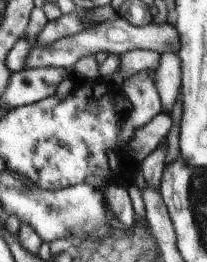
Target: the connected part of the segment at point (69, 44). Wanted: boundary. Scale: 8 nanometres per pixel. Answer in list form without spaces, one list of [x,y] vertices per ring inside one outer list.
[[[120,16],[116,20],[102,21],[89,30],[78,32],[76,36],[72,34],[72,36],[54,42],[54,44],[44,46],[44,48],[35,46],[28,56],[26,67],[28,69],[44,67],[71,69],[84,56],[95,56],[98,53],[120,54],[122,56],[125,52],[132,52],[132,50],[153,50],[160,54],[165,52],[179,54],[180,48],[182,48],[182,42],[180,42],[180,32],[178,32],[176,25],[163,22],[162,24],[150,23],[143,27],[137,27]]]

